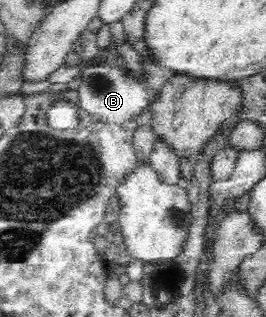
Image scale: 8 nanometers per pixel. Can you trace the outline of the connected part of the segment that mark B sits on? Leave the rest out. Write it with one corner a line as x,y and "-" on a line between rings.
111,65
82,66
80,72
82,83
78,90
78,105
95,120
96,123
126,124
140,118
144,108
148,106
148,92
140,80
133,74
128,74
122,67

